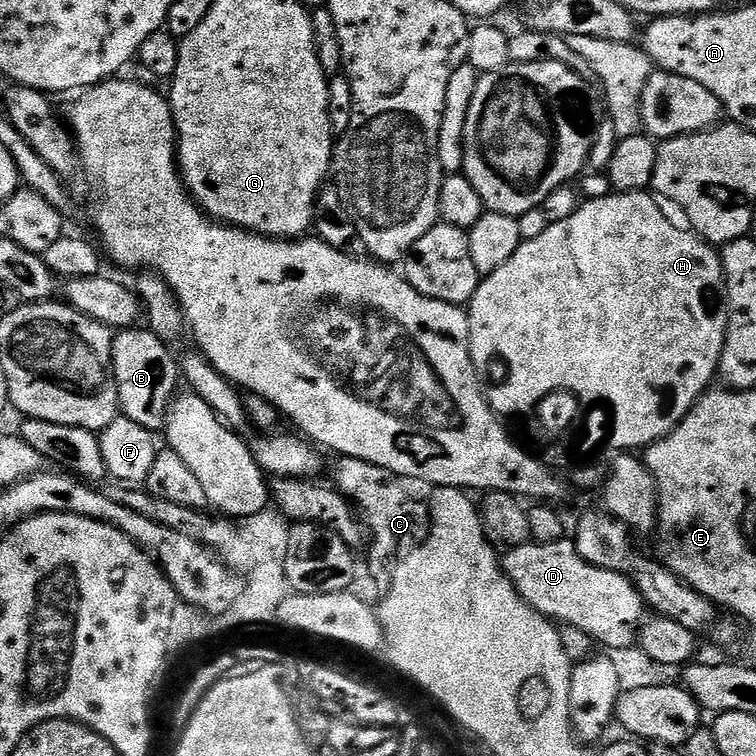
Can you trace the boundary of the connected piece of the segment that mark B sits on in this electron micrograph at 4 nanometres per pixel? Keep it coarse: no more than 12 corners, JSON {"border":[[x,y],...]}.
{"border":[[147,327],[115,333],[120,411],[163,429],[182,376]]}

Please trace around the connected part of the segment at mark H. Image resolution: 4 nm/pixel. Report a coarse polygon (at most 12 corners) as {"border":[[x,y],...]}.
{"border":[[644,190],[481,279],[493,412],[608,396],[669,436],[718,376],[720,254]]}

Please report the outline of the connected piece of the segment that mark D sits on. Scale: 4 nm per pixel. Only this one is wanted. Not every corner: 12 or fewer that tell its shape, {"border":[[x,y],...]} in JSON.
{"border":[[575,543],[519,544],[502,567],[516,593],[597,645],[637,643],[646,612],[624,572]]}

